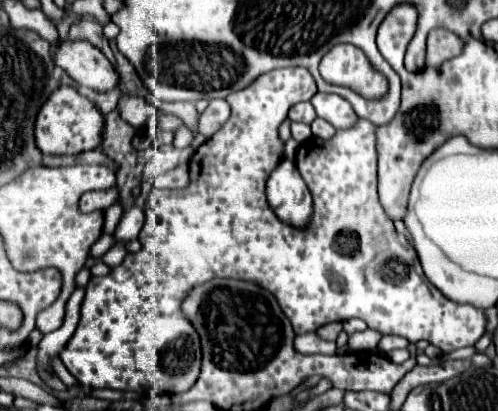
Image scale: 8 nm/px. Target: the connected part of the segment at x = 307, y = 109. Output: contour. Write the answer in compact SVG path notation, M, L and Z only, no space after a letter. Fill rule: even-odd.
M300 102L300 104L294 104L288 112L288 118L290 120L296 120L296 122L304 122L304 124L310 124L314 118L316 118L316 112L314 112L314 106L310 102Z

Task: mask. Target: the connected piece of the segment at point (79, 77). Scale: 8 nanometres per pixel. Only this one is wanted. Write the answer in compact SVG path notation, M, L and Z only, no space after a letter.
M64 42L58 48L56 64L62 66L78 84L94 92L110 92L118 88L120 74L108 58L88 42Z

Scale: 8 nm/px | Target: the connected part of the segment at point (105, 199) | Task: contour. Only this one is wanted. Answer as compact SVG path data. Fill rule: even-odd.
M116 188L106 190L106 192L86 192L80 198L80 212L88 214L88 212L94 212L94 210L104 210L112 202L116 202L116 198L118 198L118 190Z

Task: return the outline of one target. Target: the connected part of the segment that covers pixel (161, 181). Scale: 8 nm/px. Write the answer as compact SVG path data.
M186 164L176 166L176 168L168 170L166 174L158 176L154 180L154 184L158 188L184 188L184 186L188 186L188 182L190 182L190 176L188 176L188 166Z

